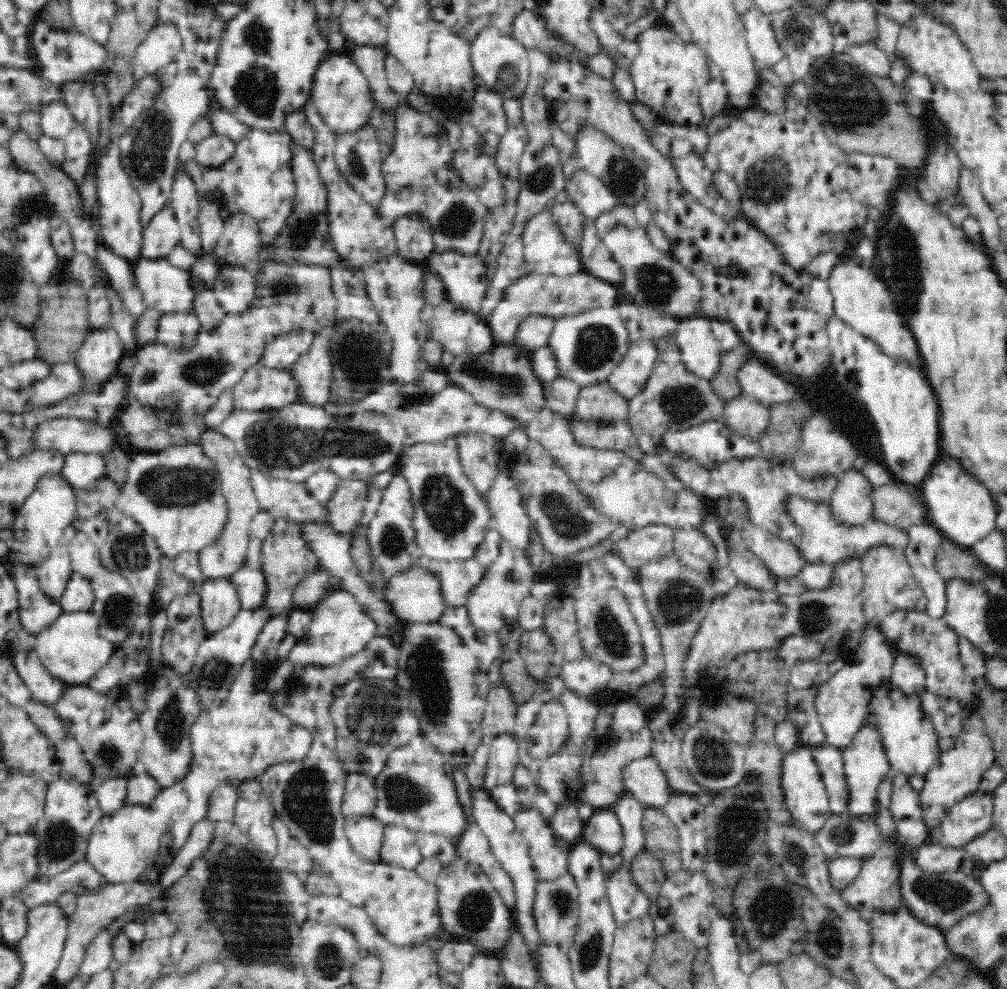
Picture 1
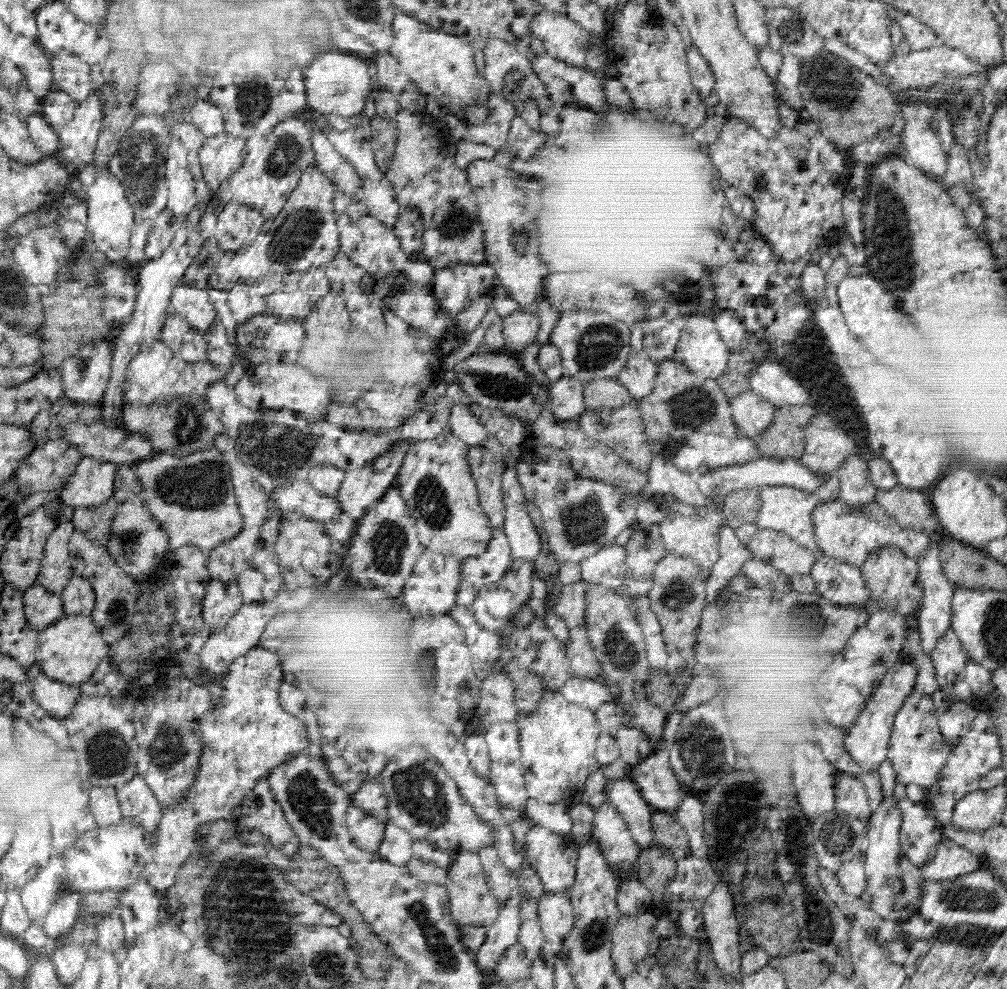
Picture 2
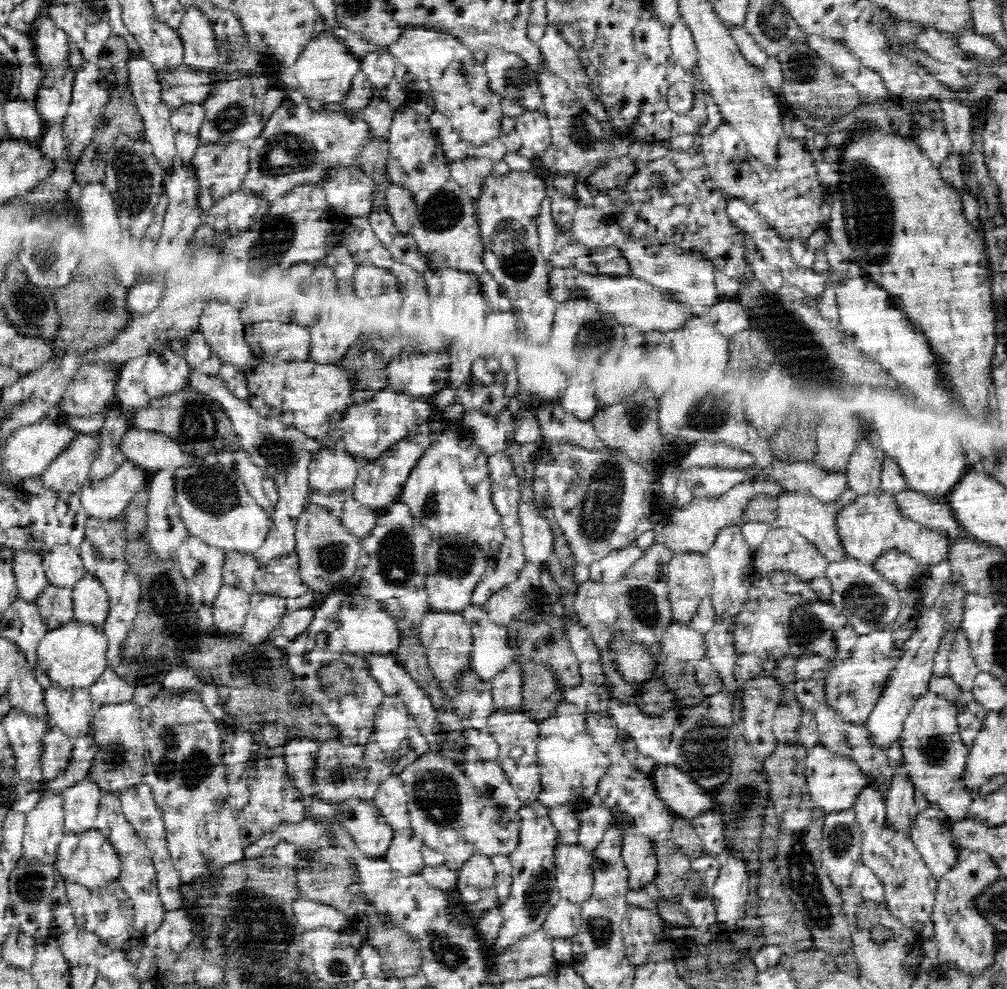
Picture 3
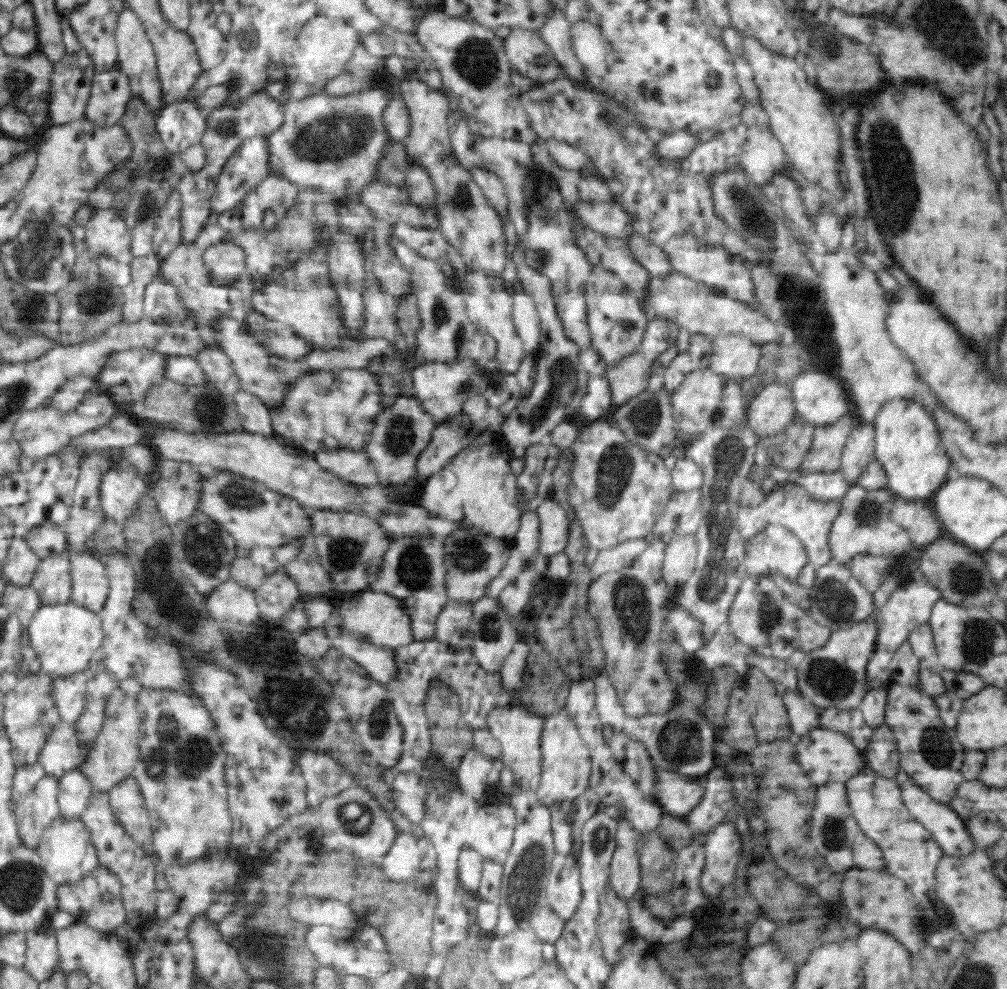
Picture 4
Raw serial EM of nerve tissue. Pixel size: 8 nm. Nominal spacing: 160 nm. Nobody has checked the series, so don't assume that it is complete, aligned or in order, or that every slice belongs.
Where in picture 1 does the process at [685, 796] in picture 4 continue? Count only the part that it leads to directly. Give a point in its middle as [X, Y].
[643, 780]

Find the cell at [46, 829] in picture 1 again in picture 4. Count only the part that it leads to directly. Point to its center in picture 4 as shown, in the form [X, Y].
[76, 791]

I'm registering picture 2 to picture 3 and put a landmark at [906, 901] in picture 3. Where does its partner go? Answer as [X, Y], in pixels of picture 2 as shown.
[898, 899]

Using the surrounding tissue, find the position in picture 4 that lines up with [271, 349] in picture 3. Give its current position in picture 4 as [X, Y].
[281, 350]

